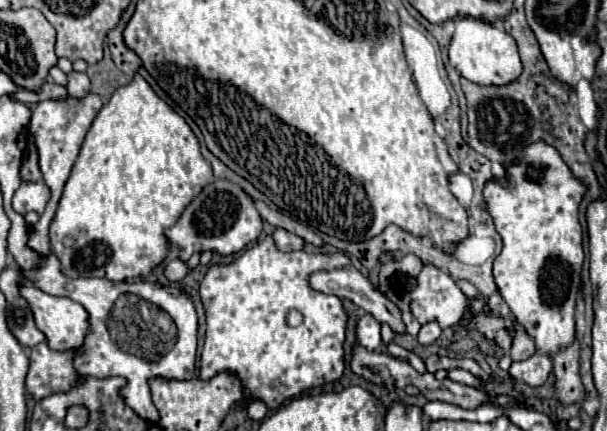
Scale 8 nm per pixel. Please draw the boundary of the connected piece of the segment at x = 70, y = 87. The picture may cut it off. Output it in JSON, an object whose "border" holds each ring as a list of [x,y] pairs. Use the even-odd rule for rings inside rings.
{"border":[[[71,72],[69,76],[69,84],[67,84],[67,92],[71,98],[85,98],[91,94],[91,80],[87,74],[79,74],[79,72]]]}

